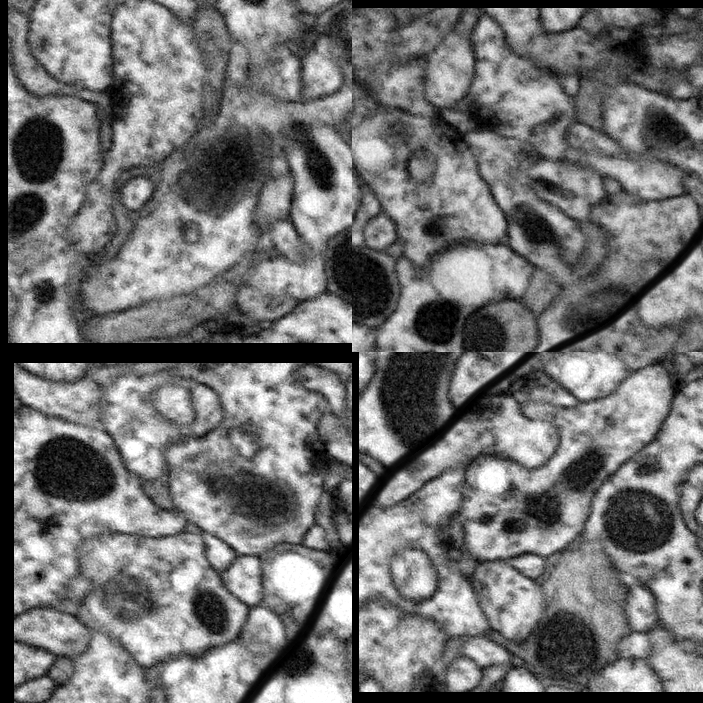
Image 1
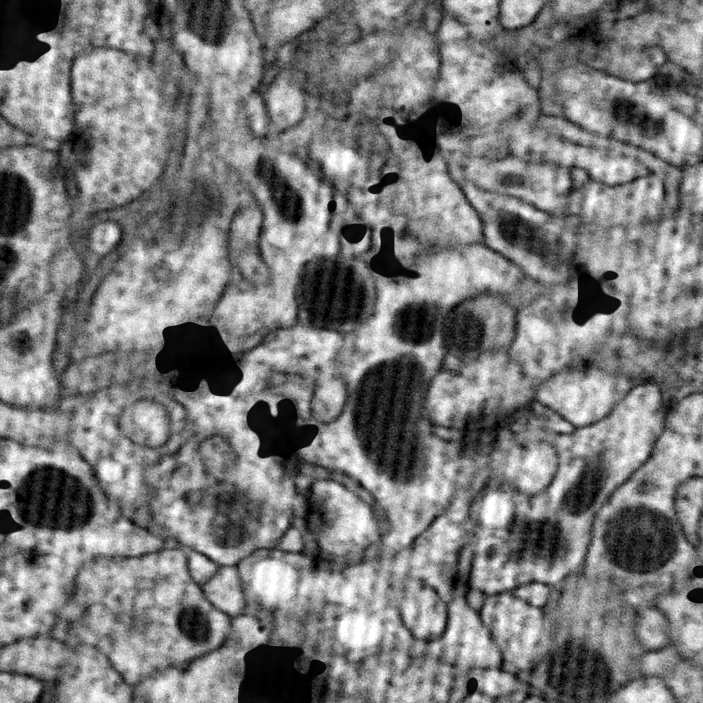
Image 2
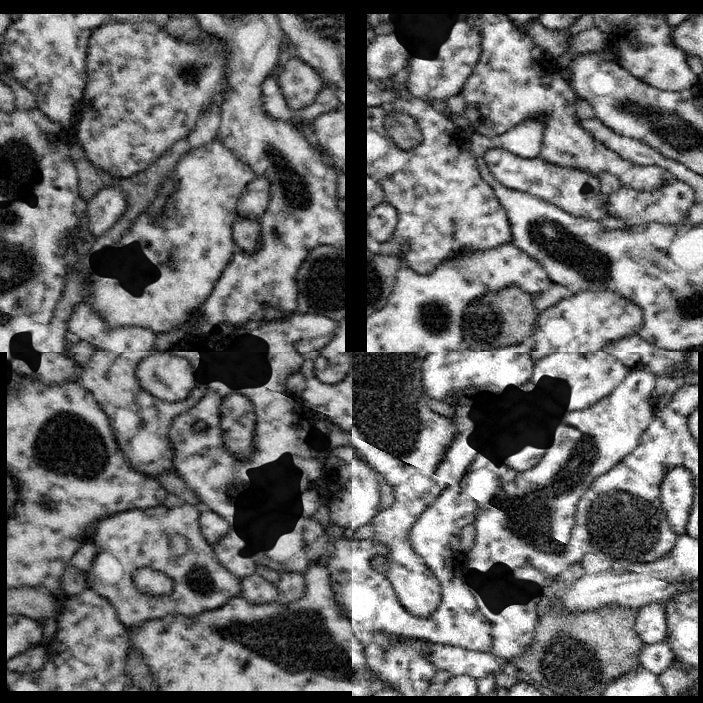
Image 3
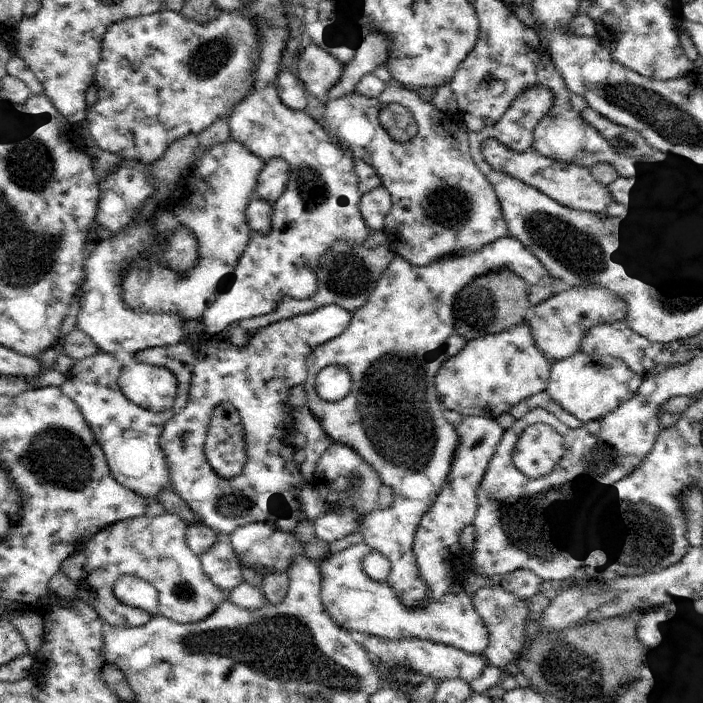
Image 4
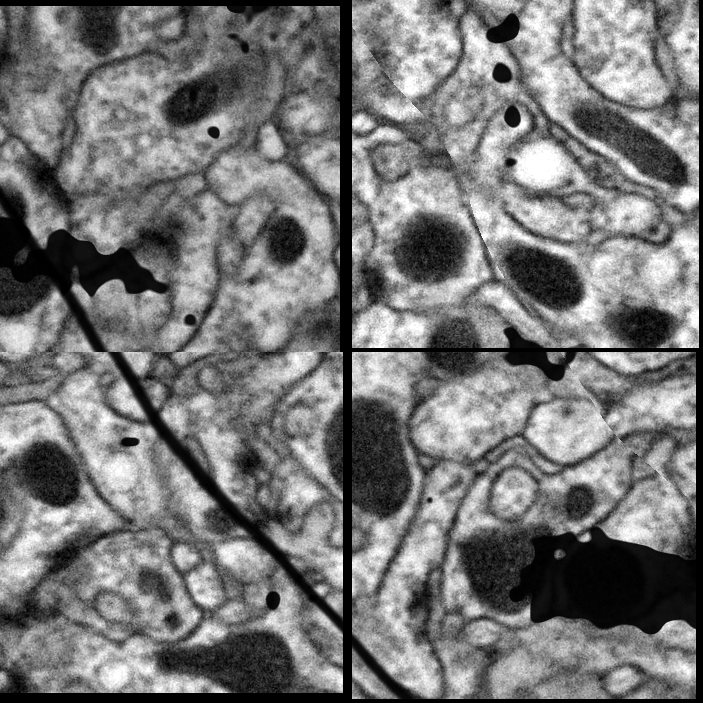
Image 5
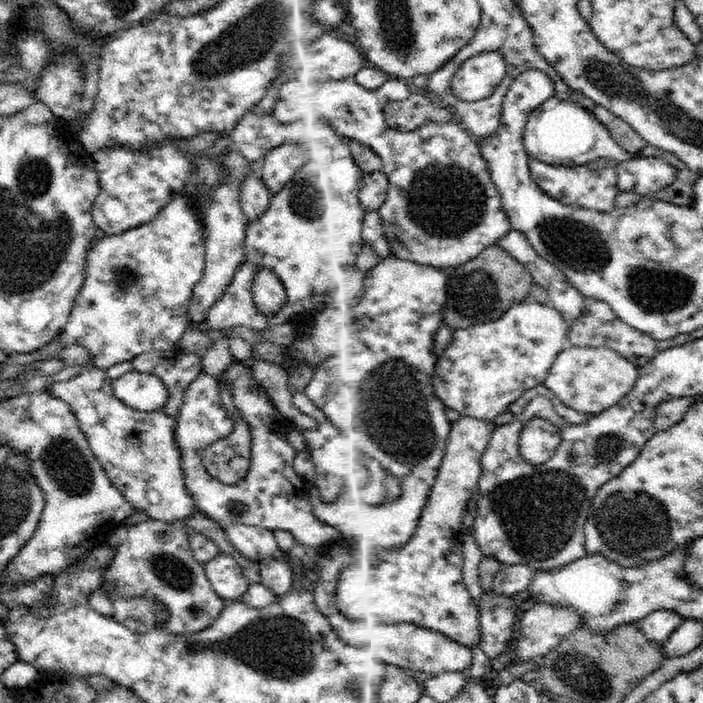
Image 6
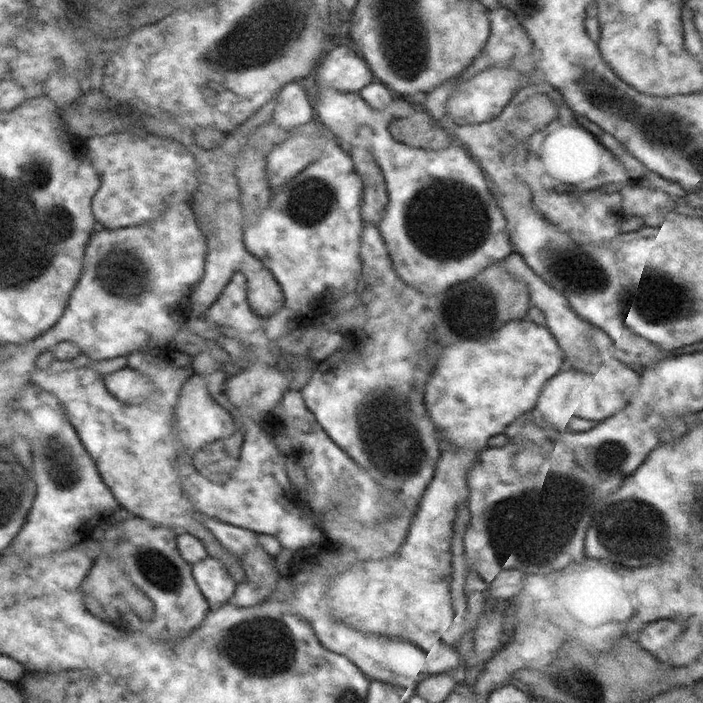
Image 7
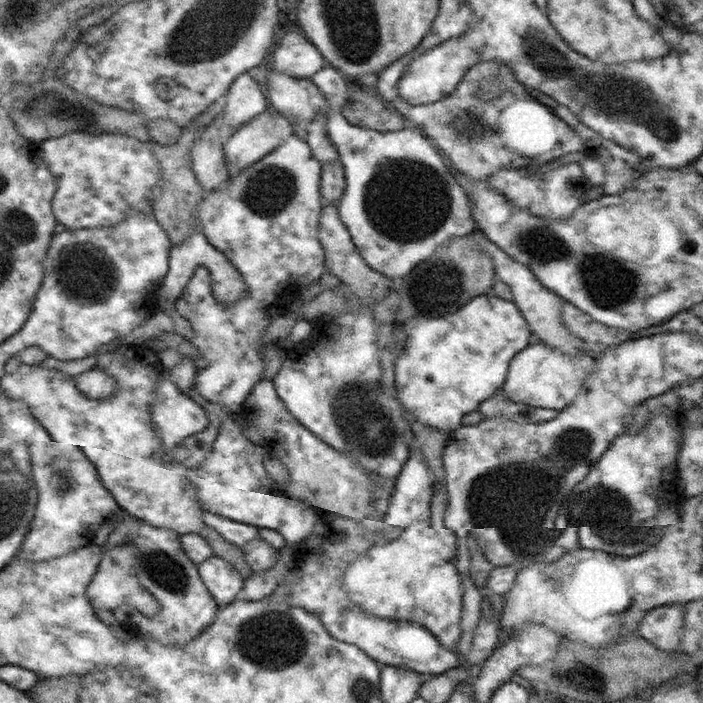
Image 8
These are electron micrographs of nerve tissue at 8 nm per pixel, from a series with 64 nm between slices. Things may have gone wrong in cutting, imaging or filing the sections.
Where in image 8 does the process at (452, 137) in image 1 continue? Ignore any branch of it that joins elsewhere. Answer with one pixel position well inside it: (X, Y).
(399, 202)

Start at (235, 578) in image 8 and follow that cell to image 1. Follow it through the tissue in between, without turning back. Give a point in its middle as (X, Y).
(244, 577)

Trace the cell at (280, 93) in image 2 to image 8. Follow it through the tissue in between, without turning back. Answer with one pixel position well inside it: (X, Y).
(297, 56)

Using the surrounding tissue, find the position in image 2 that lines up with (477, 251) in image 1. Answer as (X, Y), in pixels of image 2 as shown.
(452, 251)

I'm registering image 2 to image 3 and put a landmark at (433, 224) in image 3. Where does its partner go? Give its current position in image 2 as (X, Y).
(407, 232)

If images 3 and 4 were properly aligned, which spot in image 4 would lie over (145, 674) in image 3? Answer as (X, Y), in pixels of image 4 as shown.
(131, 684)

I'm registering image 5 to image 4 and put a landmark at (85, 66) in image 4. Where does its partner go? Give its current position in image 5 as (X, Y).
(65, 108)

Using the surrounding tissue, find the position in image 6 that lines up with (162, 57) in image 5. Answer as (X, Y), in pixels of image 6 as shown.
(181, 17)

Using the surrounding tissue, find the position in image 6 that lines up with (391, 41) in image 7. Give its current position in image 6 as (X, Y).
(383, 24)

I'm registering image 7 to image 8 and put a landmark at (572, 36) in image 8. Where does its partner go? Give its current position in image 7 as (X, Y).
(622, 66)

